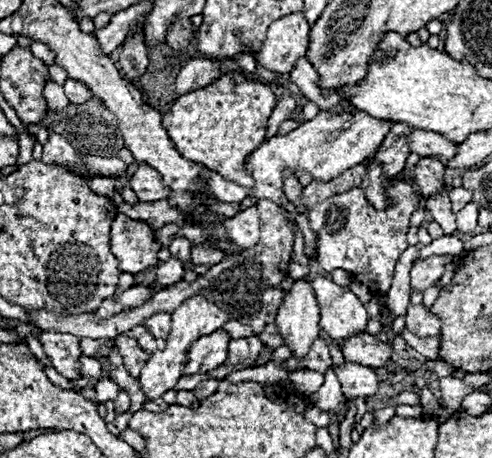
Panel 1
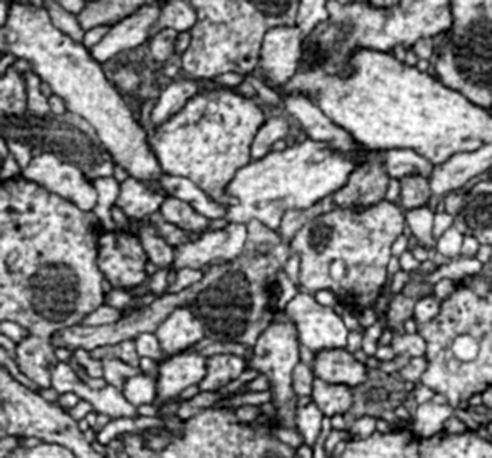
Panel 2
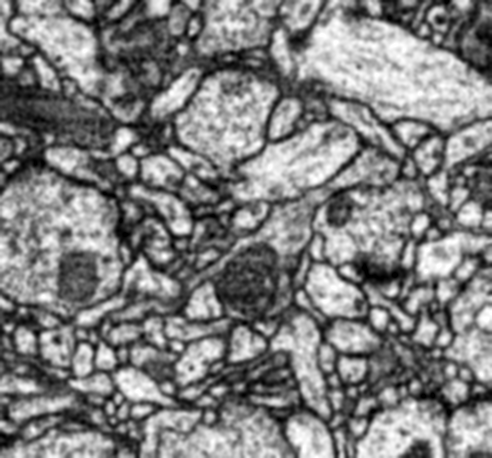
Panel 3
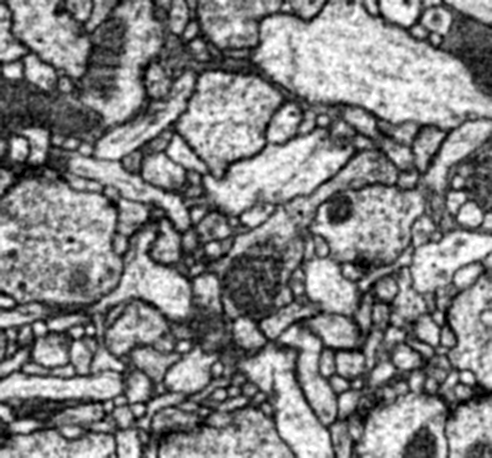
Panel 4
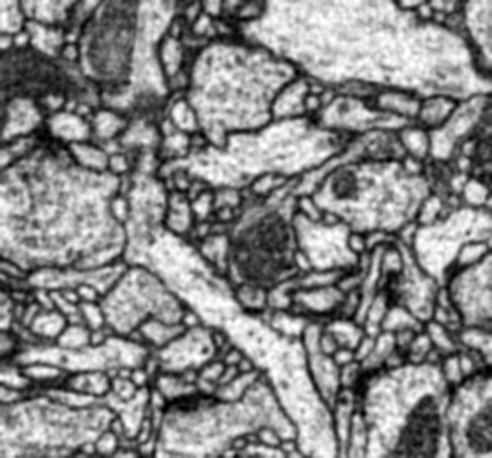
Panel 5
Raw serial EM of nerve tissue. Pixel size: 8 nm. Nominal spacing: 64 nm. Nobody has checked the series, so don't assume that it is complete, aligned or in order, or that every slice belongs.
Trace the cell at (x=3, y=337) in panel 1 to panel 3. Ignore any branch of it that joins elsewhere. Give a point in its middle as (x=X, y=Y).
(x=25, y=341)

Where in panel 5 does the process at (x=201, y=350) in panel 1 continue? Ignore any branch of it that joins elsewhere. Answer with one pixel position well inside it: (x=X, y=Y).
(x=196, y=348)

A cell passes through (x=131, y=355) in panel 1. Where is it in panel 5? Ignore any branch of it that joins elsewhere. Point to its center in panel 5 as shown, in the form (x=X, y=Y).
(x=159, y=334)

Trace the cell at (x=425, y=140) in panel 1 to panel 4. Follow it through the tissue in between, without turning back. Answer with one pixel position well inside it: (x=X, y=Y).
(x=404, y=134)

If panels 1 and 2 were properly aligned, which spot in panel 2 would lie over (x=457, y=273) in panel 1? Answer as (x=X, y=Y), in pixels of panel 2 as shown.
(x=439, y=297)

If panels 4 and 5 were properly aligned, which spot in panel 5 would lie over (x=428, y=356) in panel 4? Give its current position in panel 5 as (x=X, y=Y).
(x=430, y=332)

